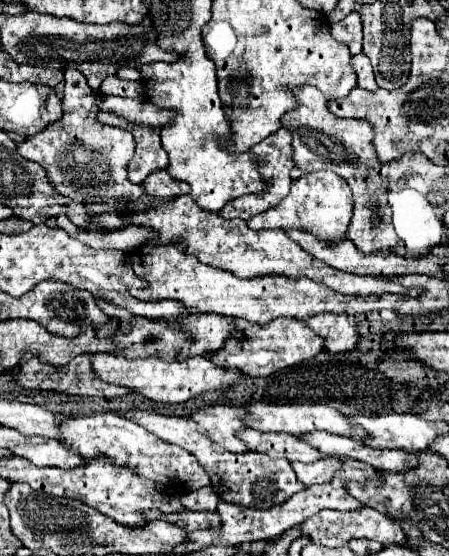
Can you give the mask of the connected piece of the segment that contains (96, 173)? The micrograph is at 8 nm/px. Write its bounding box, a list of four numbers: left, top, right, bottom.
[17,68,145,202]

